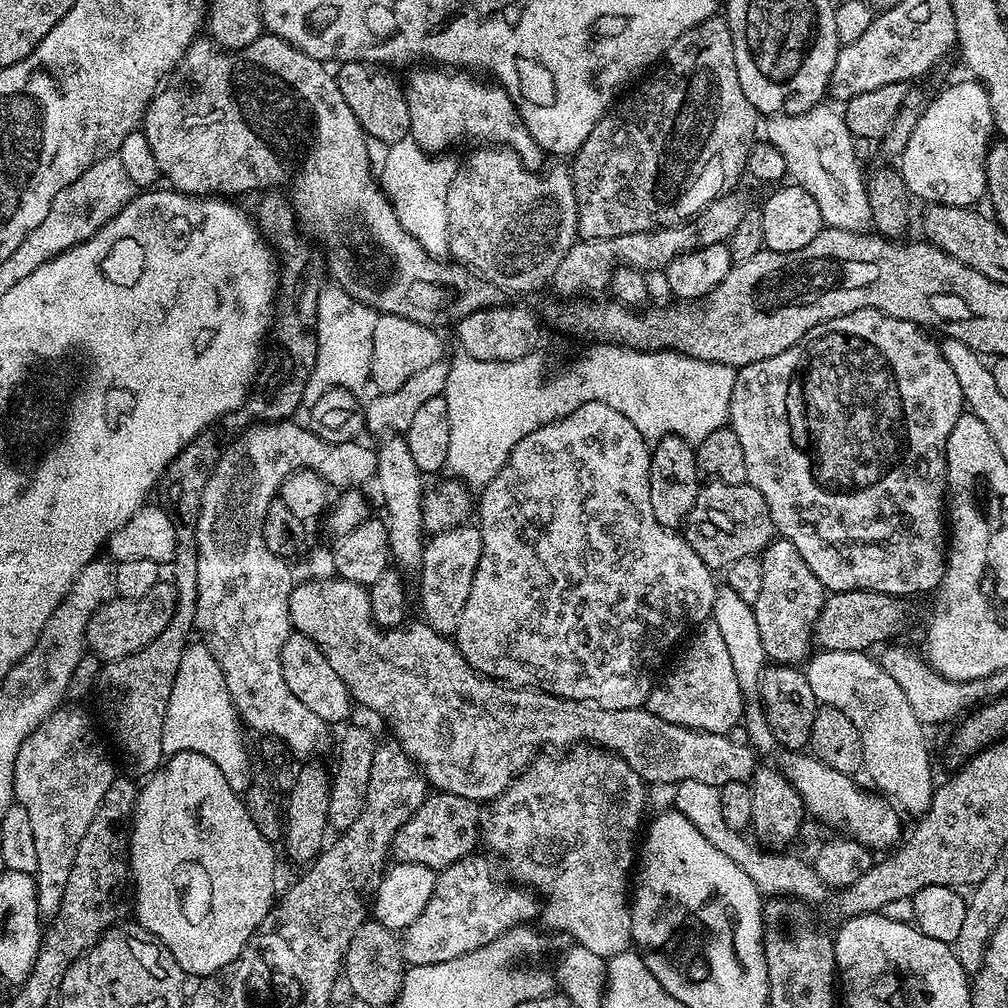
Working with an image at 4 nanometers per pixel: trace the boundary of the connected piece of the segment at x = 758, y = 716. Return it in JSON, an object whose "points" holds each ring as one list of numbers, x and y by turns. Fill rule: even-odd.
{"points":[[727,586,721,587,715,596,712,615,710,617,718,625,718,630,725,639,726,650,729,651,730,662,733,663,734,674,738,679,738,686,744,696,744,714,742,728,745,728,749,745,760,754,770,752,777,747,776,739,766,722,764,705,760,702,761,672,766,667,768,659,765,647,762,646,762,636,759,633,757,619,750,604,742,601]]}

